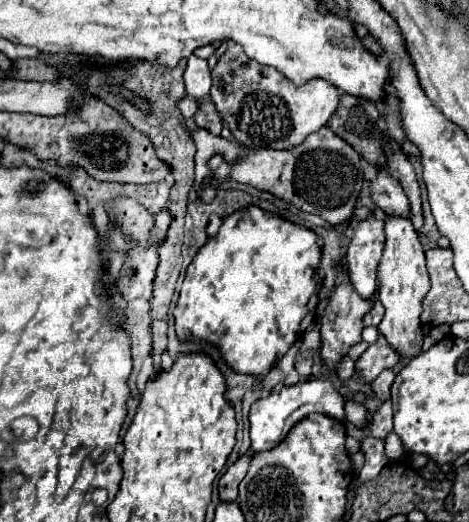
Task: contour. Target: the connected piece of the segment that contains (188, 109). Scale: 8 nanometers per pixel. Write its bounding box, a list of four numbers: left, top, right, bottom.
[177,94,199,120]

